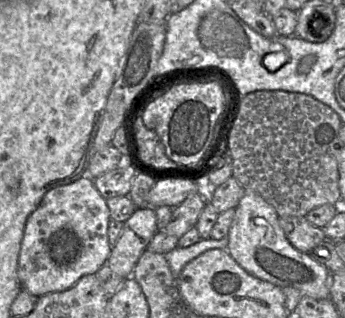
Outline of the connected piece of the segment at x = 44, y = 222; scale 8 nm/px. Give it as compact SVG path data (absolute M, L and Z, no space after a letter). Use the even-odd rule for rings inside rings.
M80 178L67 185L49 190L28 217L18 256L18 278L22 290L34 297L60 292L74 286L83 276L95 274L107 264L111 253L108 242L110 212L106 199L94 185L93 178Z

